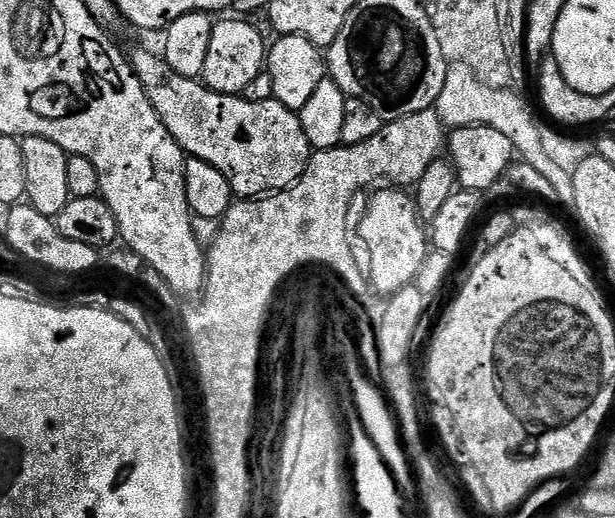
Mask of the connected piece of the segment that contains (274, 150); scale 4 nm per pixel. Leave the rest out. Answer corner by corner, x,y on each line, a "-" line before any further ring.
137,50
134,54
128,55
128,60
135,76
147,92
147,100
151,100
167,132
171,132
171,136
189,158
198,158
211,164
211,168
219,168
219,172
227,176
227,184
231,184
238,199
257,200
278,190
288,190
293,183
301,179
309,163
311,147
303,132
298,111
287,109
276,98
263,100
263,104
251,104
251,100
243,96
220,94
210,90
204,81
179,76
179,72
175,72
175,68
166,64
160,53
152,54
149,50

